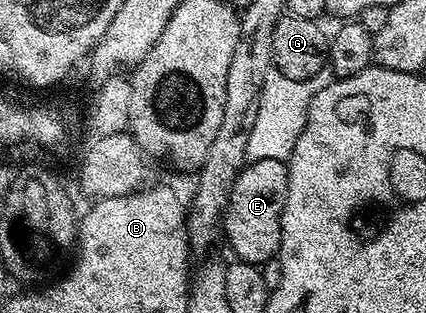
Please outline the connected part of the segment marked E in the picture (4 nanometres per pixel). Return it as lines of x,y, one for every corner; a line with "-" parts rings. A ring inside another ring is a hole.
260,159
250,161
243,165
236,183
232,183
230,198
226,204
224,214
224,241
230,244
233,256
240,261
247,261
250,265
261,267
268,259
278,255
280,247
280,231
282,230
282,212
286,202
286,192
288,191
288,175
290,174
286,161
276,159

